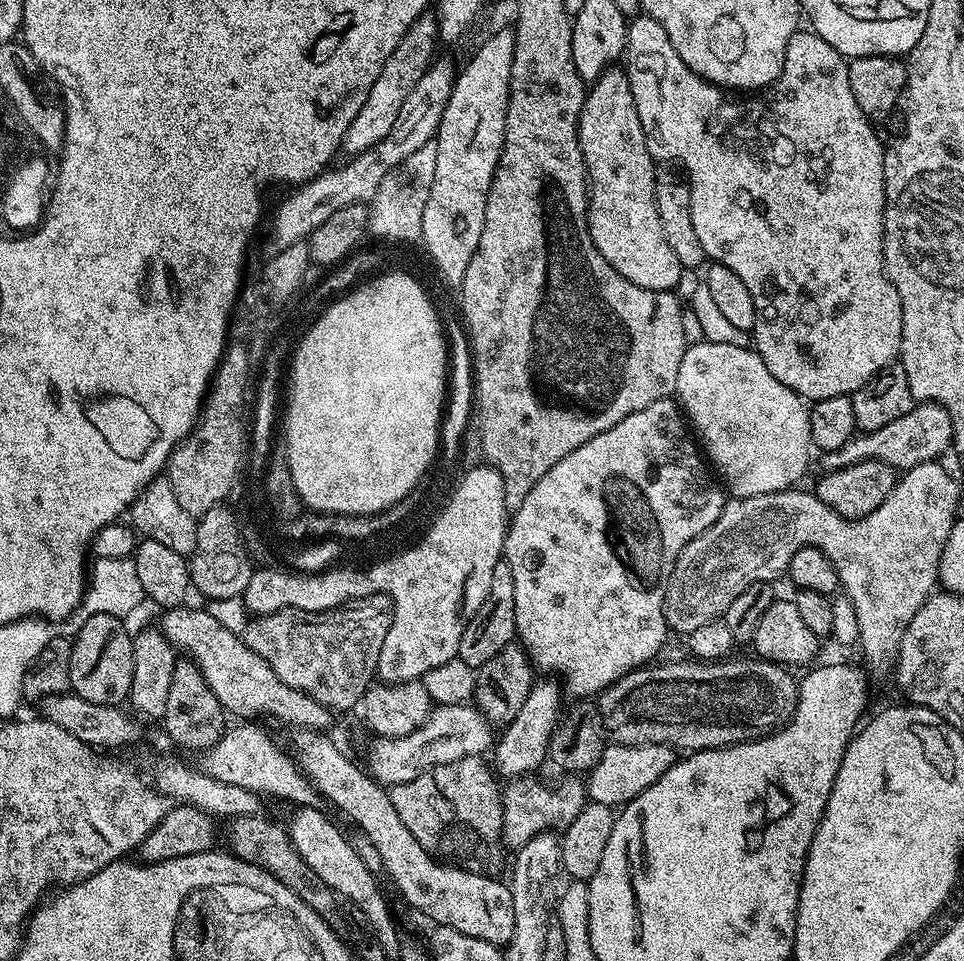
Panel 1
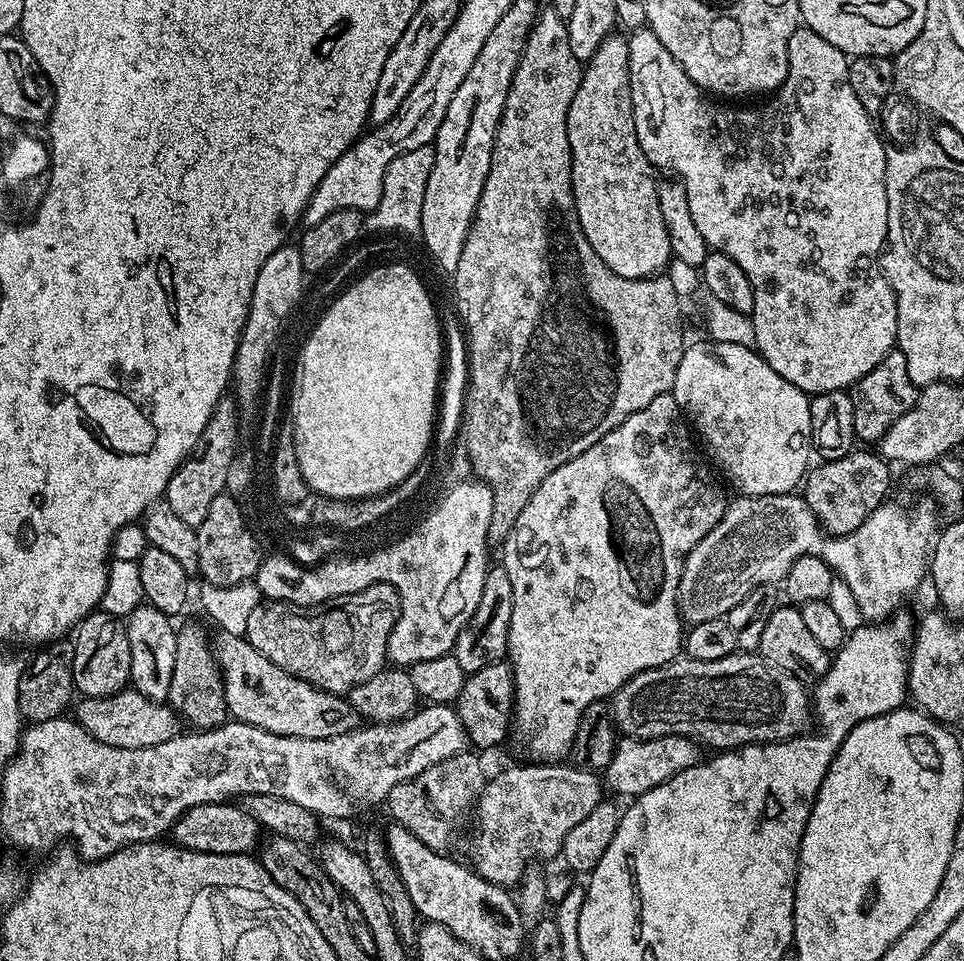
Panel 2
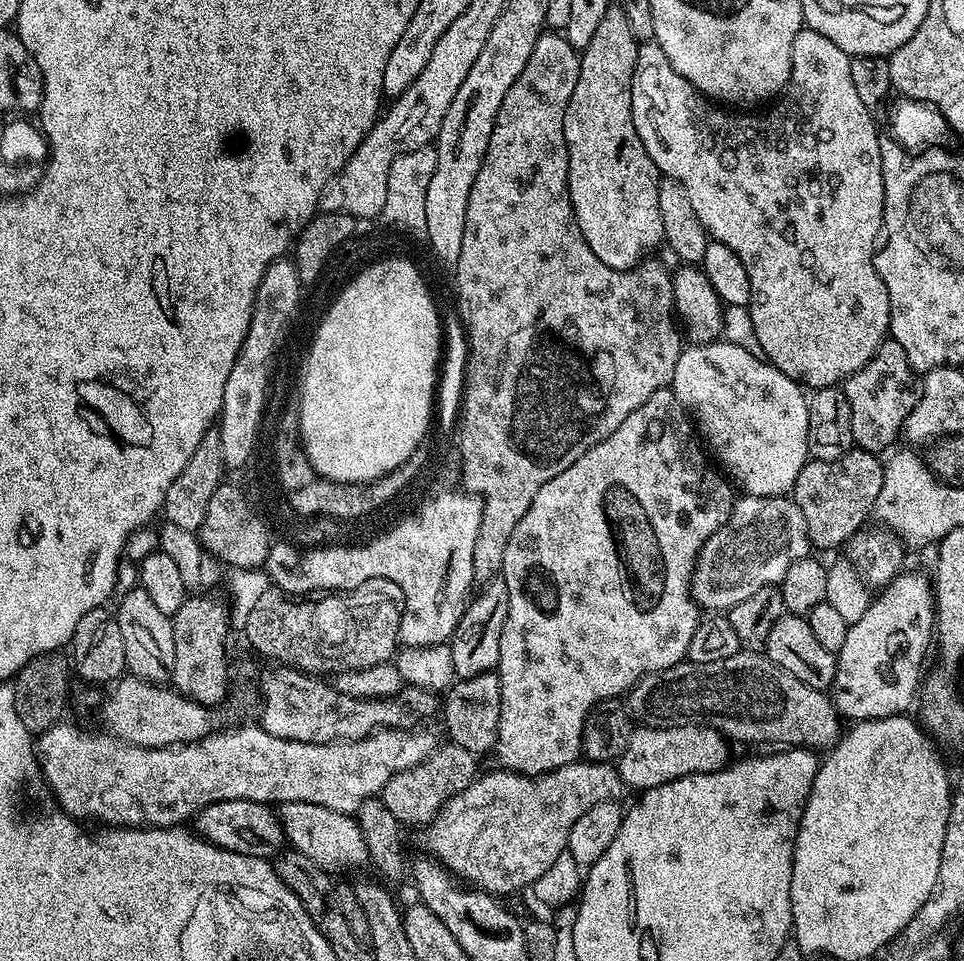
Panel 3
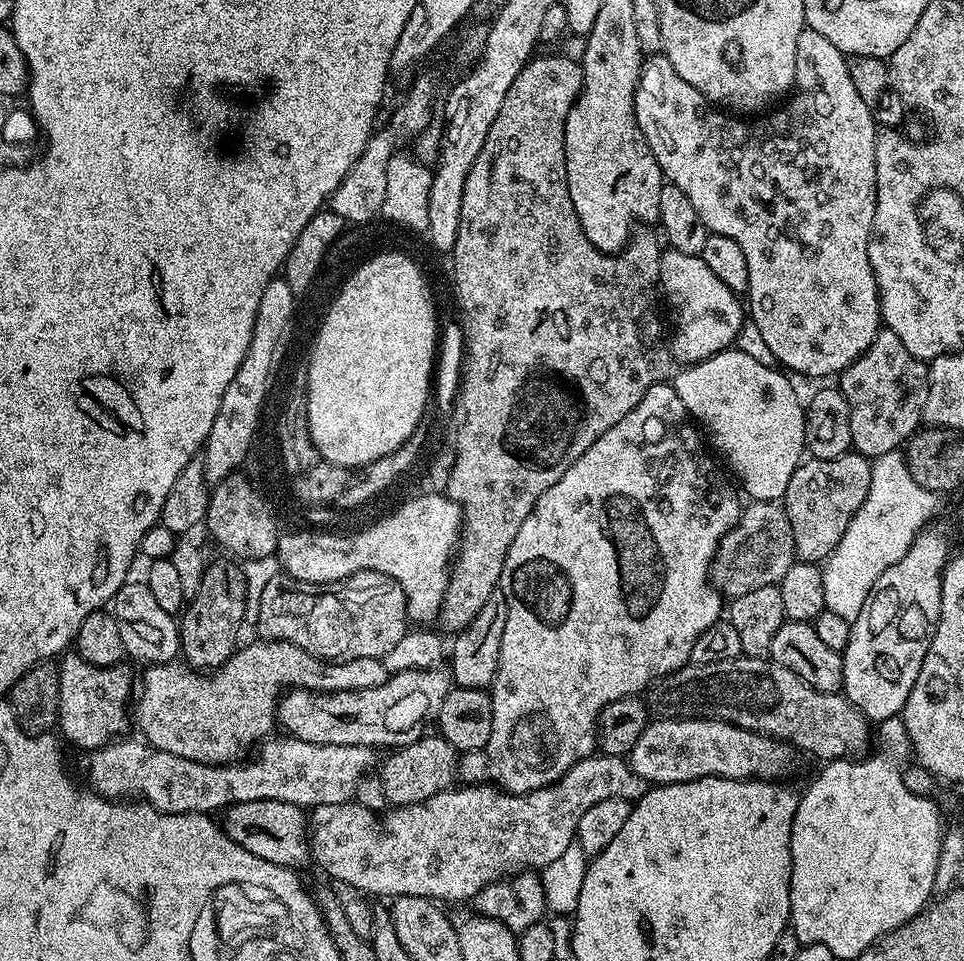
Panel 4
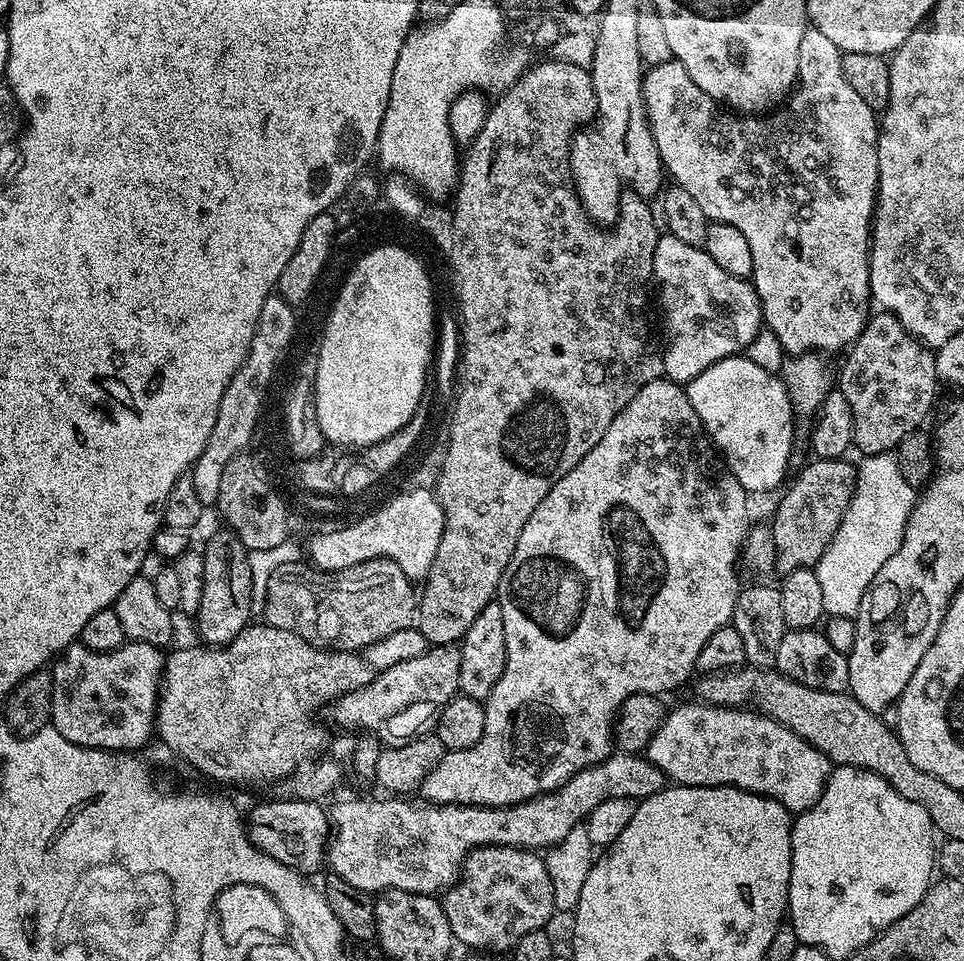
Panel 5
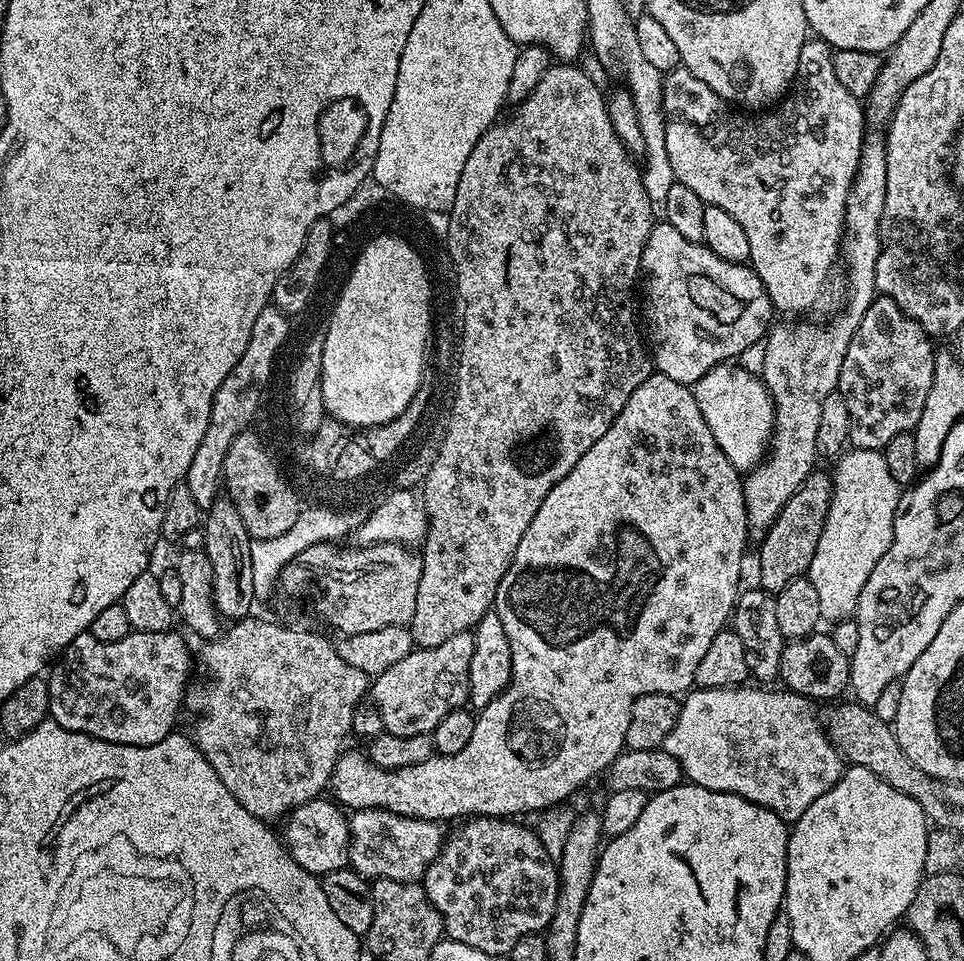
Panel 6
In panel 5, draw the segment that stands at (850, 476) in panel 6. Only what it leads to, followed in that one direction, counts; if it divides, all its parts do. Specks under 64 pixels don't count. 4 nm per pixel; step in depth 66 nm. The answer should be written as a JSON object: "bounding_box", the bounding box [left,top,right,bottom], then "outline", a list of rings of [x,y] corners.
{"bounding_box":[815,452,918,617],"outline":[[[892,452],[864,456],[861,461],[848,509],[815,567],[822,589],[822,606],[828,616],[855,617],[866,590],[874,582],[874,574],[902,546],[906,522],[918,499],[917,489],[902,478]]]}

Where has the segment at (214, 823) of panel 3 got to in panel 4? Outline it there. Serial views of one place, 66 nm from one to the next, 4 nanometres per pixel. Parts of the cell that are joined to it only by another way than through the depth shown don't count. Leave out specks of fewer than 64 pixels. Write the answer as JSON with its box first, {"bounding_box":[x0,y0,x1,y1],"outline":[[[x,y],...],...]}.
{"bounding_box":[222,800,310,870],"outline":[[[255,800],[233,804],[223,809],[222,827],[224,833],[238,846],[250,850],[254,858],[266,858],[283,868],[300,870],[310,860],[310,824],[305,809],[298,804],[277,800]]]}

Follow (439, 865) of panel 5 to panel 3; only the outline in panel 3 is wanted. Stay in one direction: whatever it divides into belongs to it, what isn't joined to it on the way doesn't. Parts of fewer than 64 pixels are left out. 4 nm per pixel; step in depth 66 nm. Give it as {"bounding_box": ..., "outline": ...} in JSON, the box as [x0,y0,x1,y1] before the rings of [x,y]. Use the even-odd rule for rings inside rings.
{"bounding_box":[278,759,626,898],"outline":[[[579,759],[553,772],[541,776],[523,776],[520,772],[495,770],[477,775],[476,779],[446,801],[432,823],[423,829],[427,855],[448,869],[465,885],[491,892],[497,898],[508,898],[511,892],[531,889],[536,880],[554,866],[558,856],[568,850],[570,830],[590,806],[598,802],[623,801],[626,785],[620,777],[620,769],[615,763],[599,764],[593,760]],[[286,802],[279,805],[278,815],[285,841],[295,851],[306,854],[314,866],[322,866],[322,870],[337,874],[369,863],[366,842],[362,838],[362,830],[356,825],[355,815],[330,810],[314,802]]]}

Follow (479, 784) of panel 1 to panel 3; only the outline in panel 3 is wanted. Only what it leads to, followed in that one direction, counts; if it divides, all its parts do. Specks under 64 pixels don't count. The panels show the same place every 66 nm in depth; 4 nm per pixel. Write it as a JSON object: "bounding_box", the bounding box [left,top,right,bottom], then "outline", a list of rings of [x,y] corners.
{"bounding_box":[382,742,478,826],"outline":[[[451,742],[441,743],[421,764],[394,774],[394,778],[386,782],[382,793],[386,810],[390,810],[390,814],[394,814],[394,818],[404,826],[431,824],[440,812],[440,807],[452,796],[466,790],[466,786],[470,786],[470,782],[476,779],[478,775],[476,760],[477,757],[470,750],[462,750],[462,746]]]}

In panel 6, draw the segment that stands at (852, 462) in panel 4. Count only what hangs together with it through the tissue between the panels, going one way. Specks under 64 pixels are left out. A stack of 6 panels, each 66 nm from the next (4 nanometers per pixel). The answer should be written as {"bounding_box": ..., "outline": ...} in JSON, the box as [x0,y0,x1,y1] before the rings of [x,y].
{"bounding_box":[758,471,833,592],"outline":[[[820,471],[811,472],[794,494],[794,498],[790,498],[790,502],[782,506],[778,518],[774,518],[768,531],[763,533],[758,584],[765,592],[781,592],[786,586],[790,586],[790,582],[805,575],[814,558],[814,550],[818,550],[818,538],[822,536],[822,526],[828,517],[833,489],[831,475],[827,471]]]}

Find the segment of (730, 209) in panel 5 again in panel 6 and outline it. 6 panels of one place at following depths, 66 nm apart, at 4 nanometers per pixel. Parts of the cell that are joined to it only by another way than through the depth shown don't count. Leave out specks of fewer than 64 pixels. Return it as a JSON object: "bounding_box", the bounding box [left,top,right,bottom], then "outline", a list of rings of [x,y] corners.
{"bounding_box":[663,38,866,318],"outline":[[[810,38],[810,39],[809,39],[809,40],[807,40],[807,41],[806,41],[806,43],[804,43],[804,45],[803,45],[803,46],[802,46],[802,54],[798,54],[798,70],[797,70],[797,71],[796,71],[796,79],[795,79],[795,80],[793,80],[793,82],[792,82],[792,86],[791,86],[791,89],[790,89],[790,91],[789,91],[789,92],[788,92],[788,93],[787,93],[787,95],[785,95],[785,97],[784,97],[784,99],[783,99],[783,100],[781,100],[781,101],[779,101],[779,103],[777,103],[777,104],[776,104],[776,105],[775,105],[775,107],[773,107],[773,108],[772,108],[772,109],[771,109],[771,110],[764,110],[764,111],[761,111],[761,112],[760,112],[760,113],[759,113],[759,114],[745,114],[745,113],[744,113],[744,112],[743,112],[743,111],[740,111],[740,110],[737,110],[737,109],[736,109],[736,108],[735,108],[735,107],[733,107],[733,105],[731,105],[731,104],[729,104],[729,103],[727,103],[727,102],[726,102],[726,101],[725,101],[725,100],[724,100],[724,99],[723,99],[723,98],[722,98],[722,97],[720,97],[720,96],[719,96],[719,95],[718,95],[718,94],[714,94],[714,90],[710,90],[710,86],[706,86],[706,82],[702,82],[702,78],[694,78],[694,74],[690,74],[690,70],[689,70],[689,69],[688,69],[688,68],[685,68],[685,67],[683,67],[683,66],[681,66],[681,67],[678,67],[678,68],[676,68],[676,69],[675,69],[675,70],[674,70],[674,71],[673,71],[673,72],[670,72],[670,73],[667,73],[667,75],[665,75],[665,76],[664,76],[664,77],[663,77],[663,84],[664,84],[664,114],[665,114],[665,132],[666,132],[666,149],[667,149],[667,157],[668,157],[668,158],[670,158],[670,165],[671,165],[671,167],[672,167],[672,170],[673,170],[673,174],[674,174],[674,176],[675,176],[675,183],[678,183],[678,184],[685,184],[685,185],[686,185],[686,186],[690,186],[690,190],[694,190],[694,194],[698,194],[698,198],[702,198],[702,202],[703,202],[703,203],[704,203],[704,204],[705,204],[705,205],[706,205],[706,206],[707,206],[707,207],[710,207],[710,208],[721,208],[721,209],[722,209],[722,210],[726,210],[726,214],[730,214],[730,215],[731,215],[731,216],[732,216],[732,217],[733,217],[733,218],[734,218],[734,222],[738,222],[738,226],[742,226],[742,230],[746,230],[746,239],[748,239],[748,241],[750,241],[750,267],[752,267],[752,268],[753,268],[753,270],[755,270],[755,271],[756,271],[756,273],[757,273],[757,274],[758,274],[758,278],[762,278],[762,284],[763,284],[763,285],[764,285],[764,286],[766,286],[766,290],[767,290],[767,291],[768,291],[768,293],[769,293],[769,294],[770,294],[770,298],[771,298],[771,299],[772,299],[772,307],[773,307],[773,309],[775,309],[775,311],[776,311],[776,312],[777,312],[777,313],[780,313],[780,312],[785,312],[785,314],[786,314],[786,315],[788,315],[788,318],[800,318],[800,317],[803,317],[803,316],[800,316],[800,315],[802,315],[802,314],[803,314],[803,312],[828,312],[828,311],[830,311],[830,310],[831,310],[831,308],[832,308],[832,275],[834,275],[834,274],[835,274],[835,272],[836,272],[836,264],[837,264],[837,268],[838,268],[838,261],[839,261],[839,260],[840,260],[840,259],[841,259],[841,256],[842,256],[842,241],[843,241],[843,239],[844,239],[844,215],[845,215],[845,214],[846,214],[846,206],[847,206],[847,205],[848,205],[848,195],[849,195],[849,194],[850,194],[850,190],[851,190],[851,189],[852,189],[852,183],[854,183],[854,181],[856,181],[856,171],[857,171],[857,170],[858,170],[858,166],[859,166],[859,165],[860,165],[860,155],[861,155],[861,154],[862,154],[862,142],[863,142],[863,141],[864,141],[864,134],[865,134],[865,131],[866,131],[866,125],[865,125],[865,122],[864,122],[864,106],[863,106],[863,103],[861,103],[861,101],[860,101],[860,100],[859,100],[859,99],[858,99],[858,97],[857,97],[857,96],[855,96],[855,95],[854,95],[854,94],[850,94],[850,90],[846,90],[846,86],[842,86],[842,82],[838,82],[838,77],[837,77],[837,75],[835,75],[835,74],[834,74],[834,66],[833,66],[833,65],[832,65],[832,57],[831,57],[831,55],[830,55],[830,46],[829,46],[829,44],[827,44],[827,42],[825,42],[825,41],[824,41],[824,40],[822,40],[822,39],[819,39],[819,38]]]}

